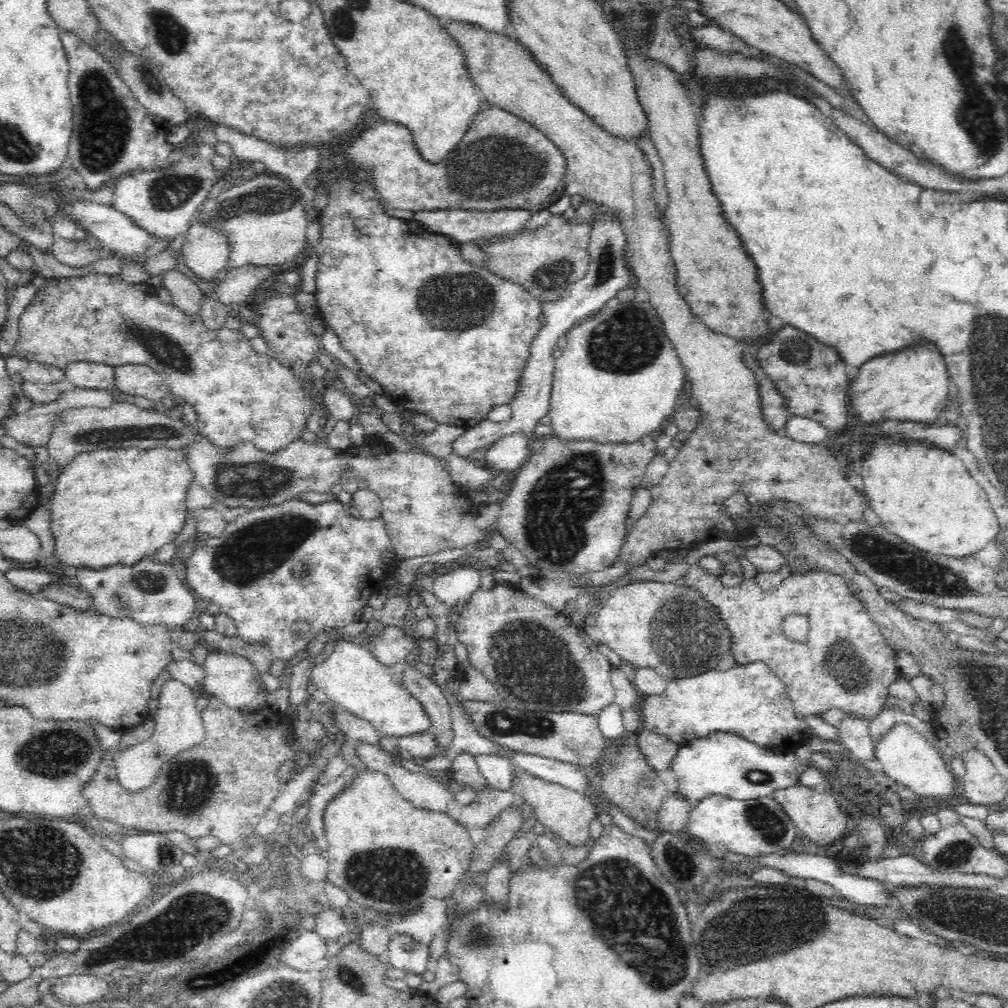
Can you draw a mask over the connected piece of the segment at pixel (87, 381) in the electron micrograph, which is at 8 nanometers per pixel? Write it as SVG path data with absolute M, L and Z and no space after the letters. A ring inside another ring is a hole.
M72 362L64 368L65 380L78 388L113 390L115 367L97 362Z

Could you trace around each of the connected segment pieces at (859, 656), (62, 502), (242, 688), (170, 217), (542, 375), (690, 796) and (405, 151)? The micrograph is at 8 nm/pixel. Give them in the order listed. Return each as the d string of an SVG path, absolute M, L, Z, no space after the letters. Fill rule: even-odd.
M699 565L691 566L684 577L684 585L702 593L708 602L716 606L720 617L728 625L734 642L732 654L737 664L766 663L784 683L796 717L803 719L808 715L820 716L826 710L840 708L846 715L871 721L886 706L885 702L890 700L888 686L900 679L894 666L896 652L888 646L880 627L871 619L862 602L852 595L846 581L839 574L824 571L791 574L774 590L762 590L755 579L744 580L736 587L724 586L719 575L707 572ZM792 614L800 614L809 619L806 642L786 638L782 622Z
M128 446L80 454L68 466L60 469L55 479L56 488L48 508L50 530L55 539L56 562L63 563L63 566L98 570L114 564L134 566L176 539L186 524L188 509L185 502L194 471L182 450L165 447L141 450Z
M217 650L210 652L206 657L203 669L202 694L220 700L223 704L233 709L248 706L259 694L258 684L254 681L256 670L253 656L243 656L240 652L224 652Z
M204 144L196 147L193 155L183 155L180 161L158 170L142 171L124 175L114 180L112 207L126 214L134 224L152 235L154 240L164 238L174 240L184 235L190 226L194 213L202 208L212 186L218 180L219 172L212 165L216 156L214 146Z
M609 211L606 214L593 216L592 230L590 230L590 266L586 276L573 285L567 286L560 298L555 301L543 302L543 325L538 329L534 342L530 344L530 356L522 371L515 398L509 402L512 411L510 420L506 422L491 422L482 420L477 426L466 430L453 445L456 456L468 457L474 451L485 446L495 444L499 439L522 432L531 439L534 437L534 428L540 420L549 414L554 378L555 358L552 356L556 342L577 323L587 319L590 315L600 310L610 298L614 298L619 290L630 286L630 270L625 261L626 235L623 233L617 214Z
M710 733L704 738L694 738L694 740L682 744L678 748L678 754L672 760L670 770L676 774L679 784L676 791L682 793L690 804L695 805L712 795L728 796L728 798L741 801L769 796L775 790L797 785L798 776L803 767L805 767L805 763L796 757L793 751L774 751L769 747L750 742L750 739L746 739L742 735Z
M499 106L478 111L462 140L447 154L442 162L426 161L414 145L414 135L402 124L386 122L366 129L352 144L337 152L343 162L354 169L366 171L368 181L374 183L377 196L392 209L412 211L463 209L474 211L530 210L538 212L548 209L565 194L565 178L568 167L562 151L542 131L520 117Z

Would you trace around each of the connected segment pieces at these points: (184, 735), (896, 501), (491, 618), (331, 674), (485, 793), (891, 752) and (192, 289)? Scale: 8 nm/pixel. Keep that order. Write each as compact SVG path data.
M169 679L160 688L156 716L154 716L153 734L146 742L138 742L118 756L114 756L116 775L122 787L130 792L139 791L150 786L158 776L158 770L164 762L168 763L183 750L188 750L205 737L205 726L201 717L201 710L196 707L199 694L186 686L182 681Z
M876 437L874 442L870 442L870 448L868 452L864 454L864 462L862 466L862 479L864 480L864 486L866 486L866 496L870 498L870 504L872 504L872 510L882 518L884 522L884 528L892 534L896 534L897 537L902 538L906 543L915 546L923 552L928 552L930 554L942 554L943 556L948 556L950 558L966 558L966 556L972 556L984 549L986 544L990 542L993 538L997 538L998 532L1000 532L1000 522L990 506L990 500L988 500L988 494L982 490L982 486L972 478L972 474L966 470L964 462L956 456L952 456L950 452L942 450L942 448L934 448L930 444L925 444L925 442L917 442L916 440L903 440L903 438L898 437Z
M497 581L489 590L476 590L476 592L468 598L468 604L464 606L460 618L455 621L455 629L458 633L458 638L462 643L464 643L464 646L466 646L469 661L473 667L482 672L484 677L486 677L486 679L496 687L497 692L502 696L503 701L509 708L543 713L550 711L572 711L598 716L602 708L606 708L606 706L610 706L610 704L615 702L615 688L611 683L610 674L612 664L608 661L608 657L605 657L600 653L600 651L598 651L598 644L596 644L596 642L591 642L590 638L583 632L583 629L576 627L576 625L571 623L570 619L568 619L564 614L549 607L542 601L539 601L538 598L529 596L517 587L511 585L505 586L501 581Z
M342 638L336 640L332 653L323 662L313 666L311 679L316 688L326 695L327 701L335 703L335 708L346 710L372 723L378 729L380 736L410 736L410 734L428 731L431 727L431 720L424 707L404 686L401 666L383 665L374 654L370 653L370 649L357 646L356 642L348 642Z
M488 786L473 791L476 792L476 802L462 806L457 819L458 824L464 828L475 826L486 829L504 808L514 805L519 800L512 790L503 791Z
M908 723L895 724L875 744L875 756L883 766L882 775L891 778L900 787L907 787L921 797L936 796L949 800L961 794L961 784L952 773L948 760L939 749L930 744L926 737L919 734Z
M174 268L164 272L162 276L164 287L172 295L172 303L185 314L199 315L198 312L200 312L200 306L202 306L204 293L198 285Z

